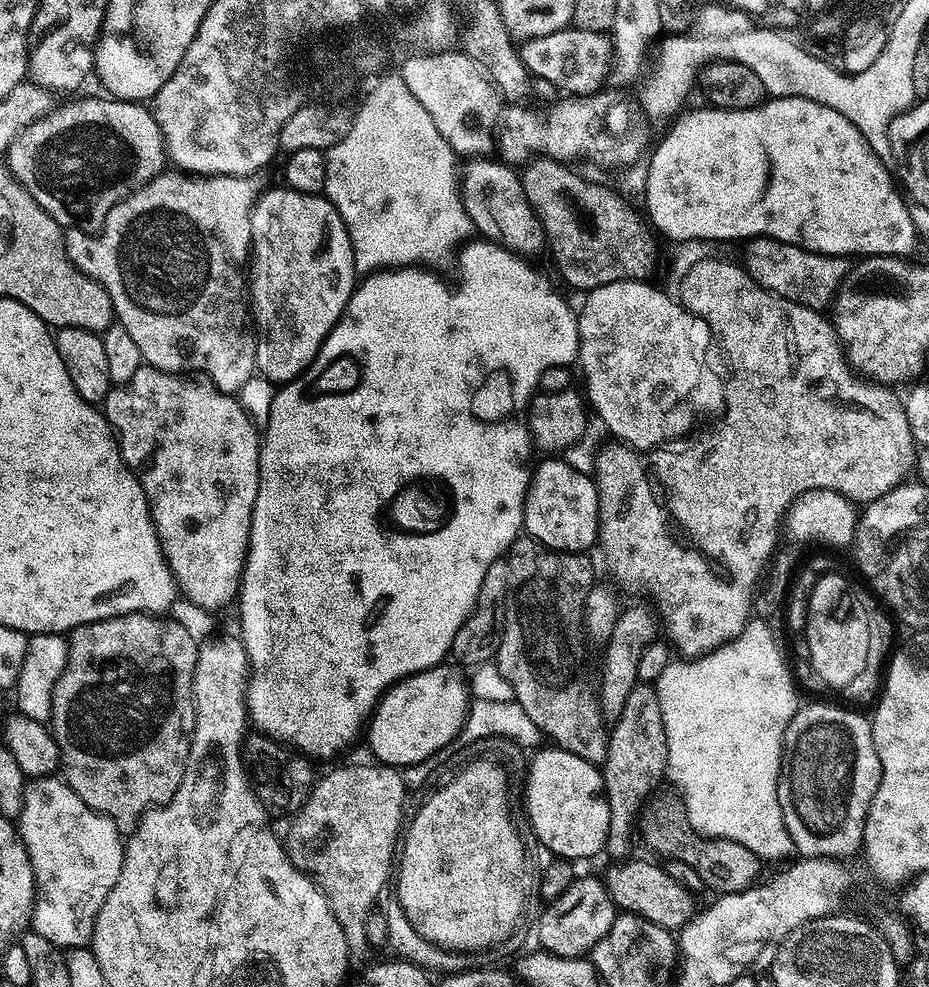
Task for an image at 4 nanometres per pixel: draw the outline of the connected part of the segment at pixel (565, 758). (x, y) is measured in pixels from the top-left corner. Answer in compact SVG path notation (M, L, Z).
M555 746L541 747L539 750L531 753L532 761L528 764L528 781L524 784L524 812L528 815L528 824L532 827L532 832L536 835L536 840L548 852L553 852L553 857L567 860L569 862L577 862L576 860L588 860L591 856L596 856L599 852L605 851L608 843L608 831L610 830L610 806L608 799L604 793L604 773L599 767L590 762L586 762L586 758L578 758L578 754L570 754L566 750Z

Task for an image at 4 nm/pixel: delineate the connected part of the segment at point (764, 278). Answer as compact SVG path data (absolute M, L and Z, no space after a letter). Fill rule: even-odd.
M768 236L753 238L743 248L742 267L752 276L754 282L774 295L817 310L833 307L850 275L850 260L847 256L818 254L793 244L771 240Z

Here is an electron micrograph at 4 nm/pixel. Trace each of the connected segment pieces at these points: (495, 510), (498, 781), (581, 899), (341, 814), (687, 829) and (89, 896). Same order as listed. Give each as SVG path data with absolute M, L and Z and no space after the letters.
M476 238L465 243L459 249L460 252L460 285L451 292L448 284L440 276L427 272L424 266L397 266L391 270L377 270L365 275L357 283L352 291L350 302L346 310L341 314L340 321L333 326L330 334L322 342L318 354L310 362L310 366L300 375L297 380L289 384L277 387L272 393L270 402L270 414L262 428L262 443L260 445L260 489L258 498L254 502L254 514L252 525L248 535L248 552L238 588L238 600L240 598L240 632L244 642L244 649L248 655L250 665L251 682L248 691L249 715L251 721L261 728L265 737L271 738L281 744L289 745L309 758L316 756L332 756L340 752L356 735L361 735L362 727L365 725L366 717L371 715L376 701L392 687L393 684L403 680L405 676L412 676L415 672L424 672L428 668L435 668L441 663L443 656L447 657L452 651L454 634L466 622L466 618L474 610L474 602L478 598L478 590L482 586L482 578L486 578L486 570L495 560L501 559L507 553L508 547L521 535L524 527L524 499L528 493L528 483L532 481L532 472L527 464L533 463L532 431L528 429L528 405L532 397L537 395L540 379L550 366L568 366L579 357L580 335L578 334L578 319L574 308L571 308L562 297L556 293L556 288L532 265L521 253L512 252L511 249L483 238Z
M478 750L469 751L472 753L468 756L468 765L452 778L446 779L444 785L437 792L430 793L428 801L417 810L416 817L412 820L412 833L408 837L405 835L402 840L402 851L398 856L400 877L396 880L394 897L399 904L398 908L403 919L408 921L410 926L414 926L414 930L418 930L418 934L422 934L422 938L434 942L440 948L480 954L483 948L492 950L503 943L521 923L520 915L523 914L524 903L528 900L528 864L524 861L524 840L520 837L519 830L512 828L512 816L508 813L508 772L498 757L491 756L488 752L474 751Z
M584 876L573 879L572 885L552 903L540 916L540 944L539 947L546 952L553 952L559 956L579 956L591 953L592 947L596 945L603 936L614 926L618 915L615 902L610 898L607 888L601 879L592 876Z
M371 763L342 766L325 776L323 773L313 784L306 803L295 813L296 821L286 835L288 857L296 868L311 875L327 897L347 938L349 953L354 956L366 950L366 922L394 866L406 794L399 769Z
M667 791L653 795L639 813L638 836L644 839L645 846L657 852L661 861L685 864L698 870L698 878L702 878L705 889L713 888L716 894L741 892L757 883L759 876L756 875L762 867L758 857L736 842L710 840L697 834L688 821L684 801L675 791Z
M51 776L33 779L25 787L18 831L36 879L31 931L61 950L91 945L102 904L124 865L125 841L118 826L86 806L63 779Z

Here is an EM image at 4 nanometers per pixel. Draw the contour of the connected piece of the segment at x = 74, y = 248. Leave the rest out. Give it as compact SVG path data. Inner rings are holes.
M165 170L134 194L111 205L103 213L103 216L105 215L104 229L97 236L87 236L82 230L83 227L80 226L65 231L64 245L70 262L90 279L97 280L106 290L112 303L115 319L122 326L126 326L126 331L133 336L134 343L138 346L147 367L177 374L188 374L191 373L188 372L191 368L201 368L209 376L205 377L217 390L229 394L239 393L241 386L256 372L257 333L250 327L250 308L246 303L246 265L249 263L252 247L250 218L252 206L258 195L258 187L256 188L254 181L252 176L201 176L185 174L180 170Z

